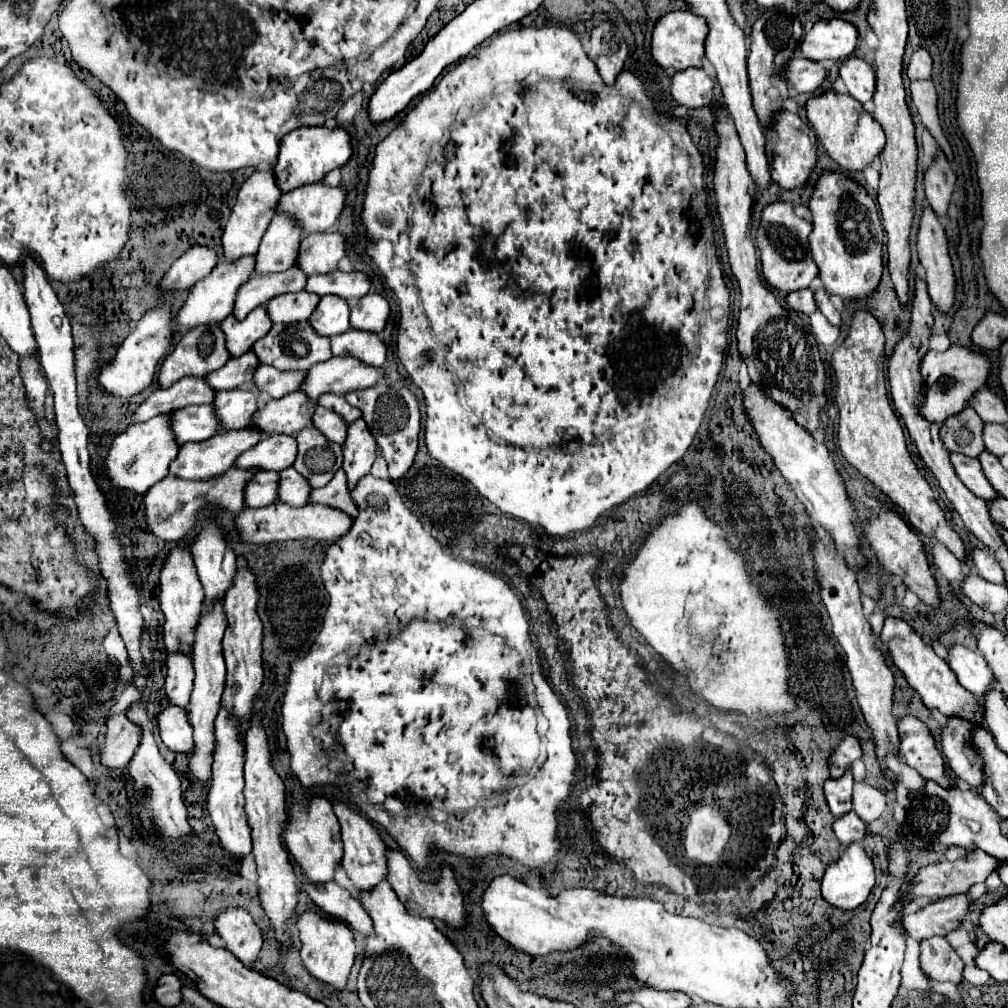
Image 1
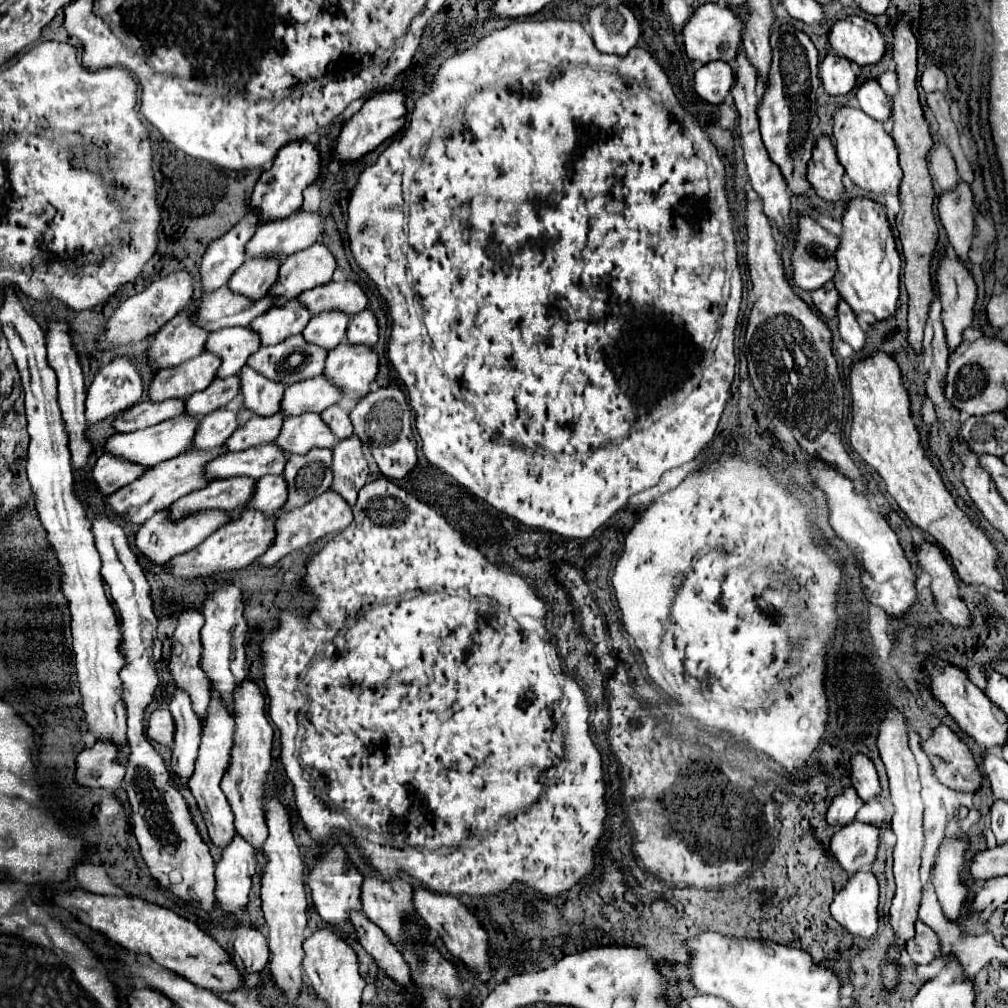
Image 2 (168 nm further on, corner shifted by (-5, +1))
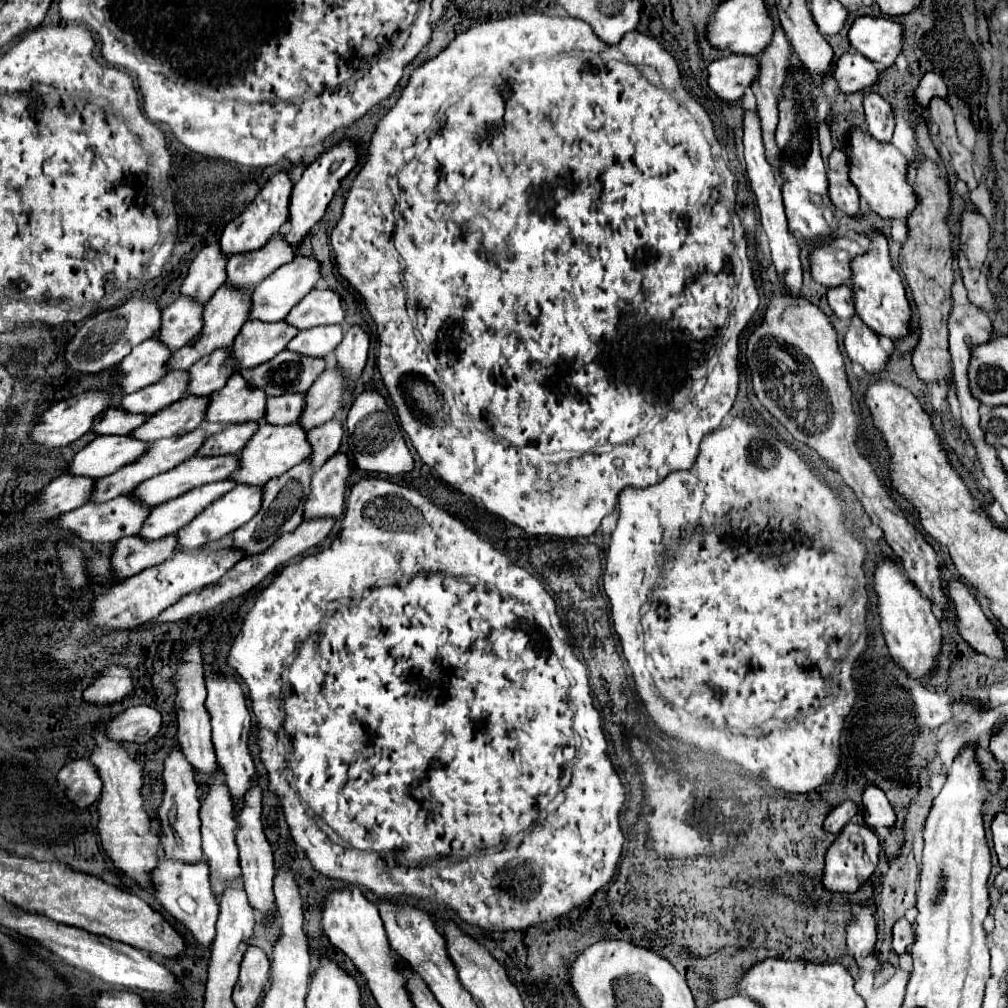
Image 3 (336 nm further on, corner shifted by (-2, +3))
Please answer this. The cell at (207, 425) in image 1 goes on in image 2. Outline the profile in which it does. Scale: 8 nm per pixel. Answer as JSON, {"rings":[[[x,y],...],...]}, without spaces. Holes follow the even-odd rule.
{"rings":[[[181,414],[177,418],[171,418],[169,422],[161,422],[161,424],[149,426],[145,430],[135,430],[129,434],[113,434],[105,444],[105,452],[115,454],[117,458],[139,464],[139,466],[155,466],[159,462],[171,460],[171,458],[187,452],[189,444],[193,442],[193,434],[197,430],[197,424],[199,424],[199,418],[191,418],[191,416]]]}

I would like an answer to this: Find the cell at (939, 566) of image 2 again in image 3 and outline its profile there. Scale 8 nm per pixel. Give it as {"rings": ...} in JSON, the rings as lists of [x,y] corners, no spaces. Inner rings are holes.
{"rings":[[[948,580],[948,598],[952,602],[956,628],[960,636],[976,650],[990,658],[1004,658],[1002,640],[996,634],[992,622],[984,616],[978,602],[960,580]]]}

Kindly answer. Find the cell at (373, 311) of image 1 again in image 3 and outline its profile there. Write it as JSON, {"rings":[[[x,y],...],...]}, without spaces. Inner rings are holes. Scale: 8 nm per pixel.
{"rings":[[[354,324],[354,326],[346,328],[344,338],[336,348],[338,366],[342,366],[342,372],[348,372],[348,388],[350,390],[354,390],[356,380],[366,364],[368,346],[370,346],[370,336],[360,326]]]}

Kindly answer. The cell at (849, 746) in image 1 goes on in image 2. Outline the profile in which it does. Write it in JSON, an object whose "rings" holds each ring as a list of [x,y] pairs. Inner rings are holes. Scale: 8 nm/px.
{"rings":[[[857,754],[851,760],[851,780],[853,780],[853,786],[863,802],[869,802],[871,798],[881,794],[879,776],[875,772],[875,766],[863,754]]]}

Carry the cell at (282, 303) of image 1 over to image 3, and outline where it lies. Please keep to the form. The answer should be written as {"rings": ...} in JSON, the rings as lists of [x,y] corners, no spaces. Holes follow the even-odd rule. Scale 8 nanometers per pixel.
{"rings":[[[248,320],[232,344],[232,352],[238,360],[238,372],[242,368],[254,368],[266,360],[272,360],[278,352],[286,348],[286,344],[296,334],[298,328],[288,324],[286,320],[280,322]]]}

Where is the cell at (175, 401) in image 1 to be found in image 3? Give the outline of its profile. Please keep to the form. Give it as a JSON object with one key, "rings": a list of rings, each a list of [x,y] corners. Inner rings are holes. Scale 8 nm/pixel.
{"rings":[[[108,408],[98,420],[94,420],[92,430],[98,434],[130,434],[138,426],[142,426],[148,420],[146,414],[132,414],[124,412],[122,408]]]}

